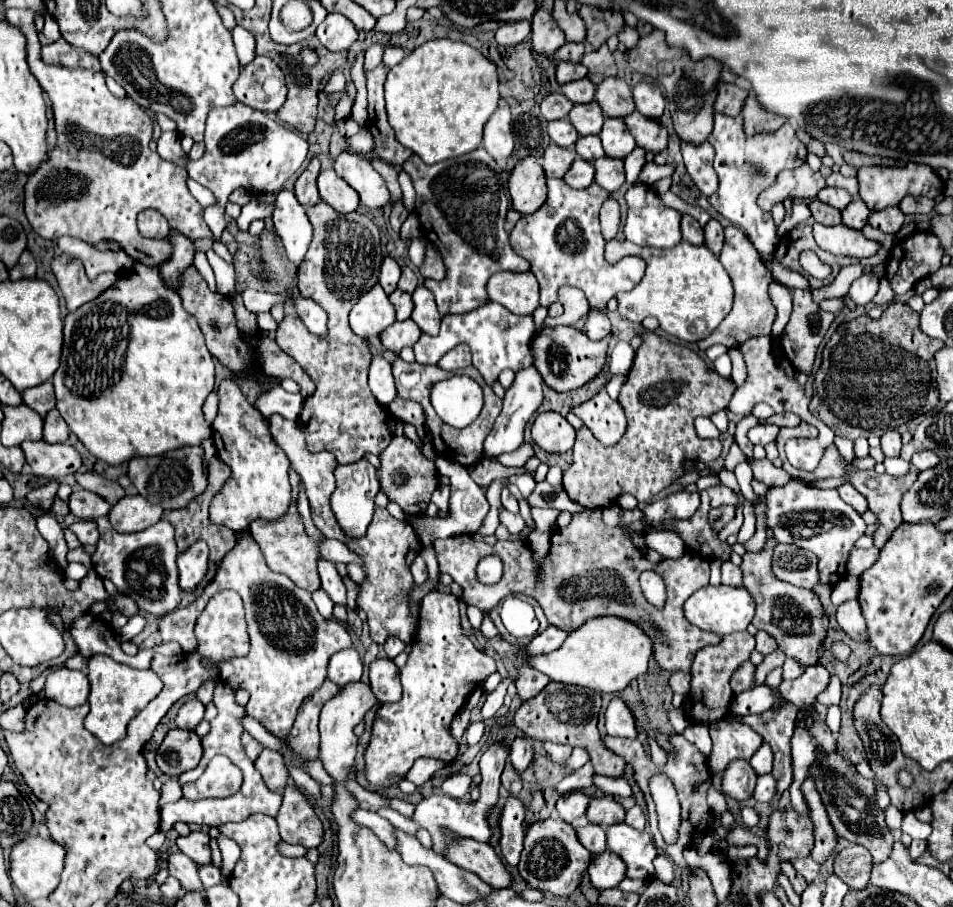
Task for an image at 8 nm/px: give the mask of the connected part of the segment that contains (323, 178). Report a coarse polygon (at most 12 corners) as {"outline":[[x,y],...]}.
{"outline":[[333,169],[319,173],[319,195],[351,213],[359,195]]}

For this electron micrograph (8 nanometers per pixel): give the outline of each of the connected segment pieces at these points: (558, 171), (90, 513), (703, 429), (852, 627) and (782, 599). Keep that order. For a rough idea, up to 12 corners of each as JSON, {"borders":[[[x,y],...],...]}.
{"borders":[[[549,145],[541,159],[547,177],[561,177],[577,157],[575,149]],[[75,489],[67,503],[75,517],[97,521],[111,505],[97,493]],[[699,417],[695,431],[701,437],[719,437],[711,419]],[[857,599],[837,607],[839,627],[867,645],[867,623]],[[777,539],[743,555],[753,625],[801,667],[817,665],[829,619],[813,589],[769,571]]]}

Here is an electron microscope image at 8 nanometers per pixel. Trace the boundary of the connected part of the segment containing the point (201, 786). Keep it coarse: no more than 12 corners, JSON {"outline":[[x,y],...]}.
{"outline":[[217,755],[197,781],[183,785],[183,799],[229,797],[241,771]]}

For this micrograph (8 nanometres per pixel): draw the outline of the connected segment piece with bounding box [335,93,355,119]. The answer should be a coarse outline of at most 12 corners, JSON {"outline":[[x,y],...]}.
{"outline":[[347,93],[337,103],[335,119],[347,119],[355,99]]}

